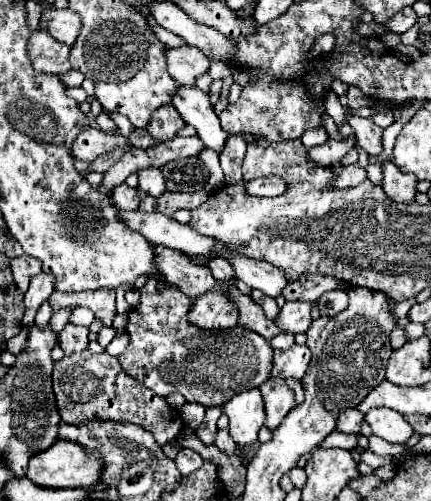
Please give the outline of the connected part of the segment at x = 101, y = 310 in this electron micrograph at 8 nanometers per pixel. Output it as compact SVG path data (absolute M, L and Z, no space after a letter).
M99 288L99 290L77 292L77 294L63 294L63 292L55 290L51 294L49 302L55 312L61 308L67 308L67 306L85 306L85 308L93 310L93 314L97 318L101 318L105 326L111 326L111 320L117 314L113 288Z

